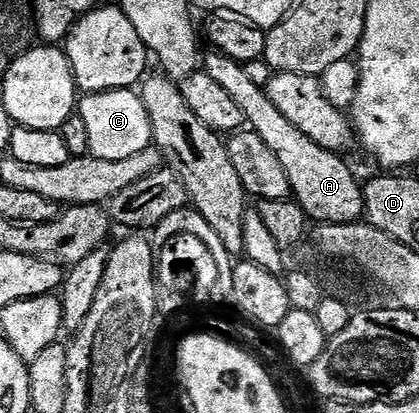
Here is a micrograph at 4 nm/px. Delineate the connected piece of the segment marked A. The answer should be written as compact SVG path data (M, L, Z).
M210 51L210 54L207 57L205 54L204 57L204 71L208 75L212 75L212 79L216 79L216 83L220 83L220 87L224 87L224 91L228 91L228 95L232 95L232 99L236 99L236 105L242 111L245 124L249 126L253 133L260 135L260 139L264 139L264 143L268 143L268 147L276 155L276 159L280 159L280 163L288 175L293 200L298 202L299 207L305 211L311 222L335 225L336 223L352 223L353 221L361 222L363 220L366 212L364 195L362 194L363 182L361 180L358 182L354 178L353 171L341 161L343 158L339 154L320 147L315 141L308 139L308 135L304 135L304 131L300 131L300 127L292 127L292 123L288 123L288 119L284 119L284 115L280 115L276 103L272 103L272 99L268 99L266 90L256 87L256 83L252 83L243 62L234 61L223 53Z

